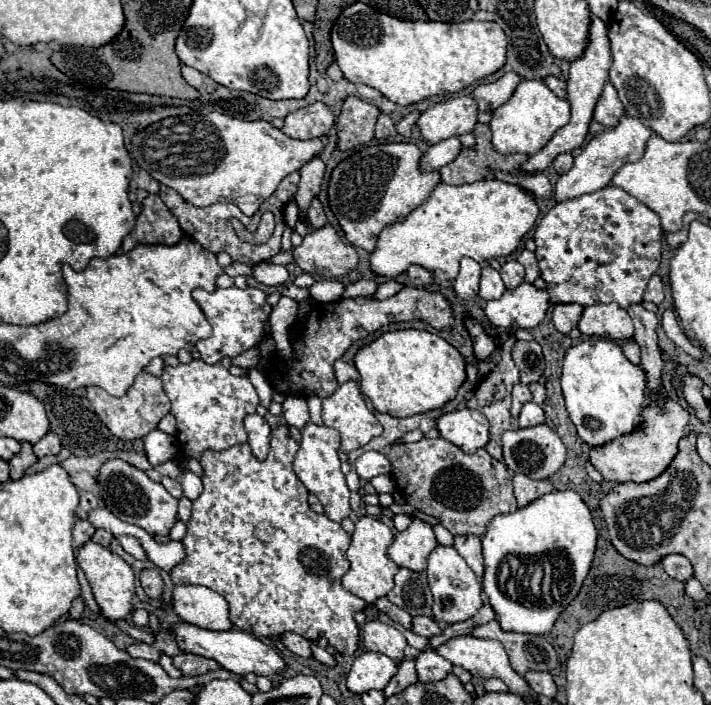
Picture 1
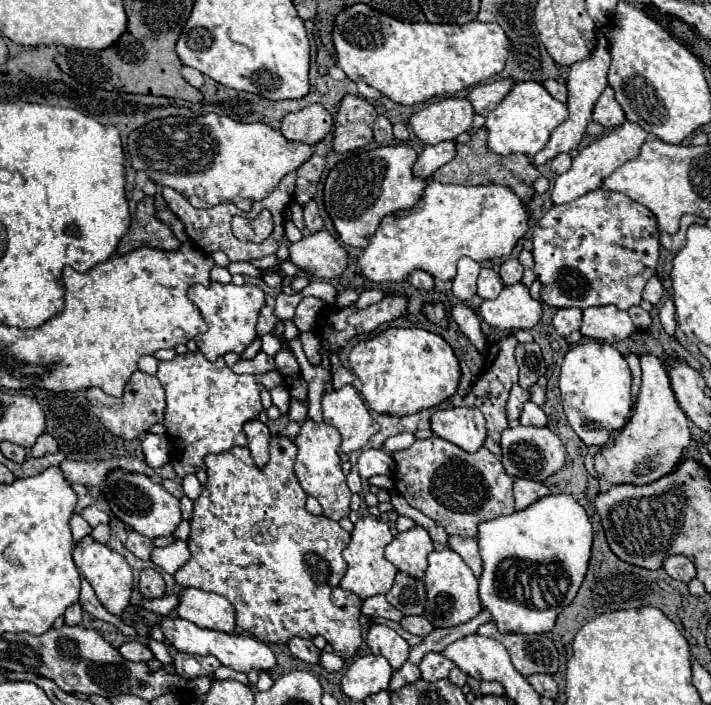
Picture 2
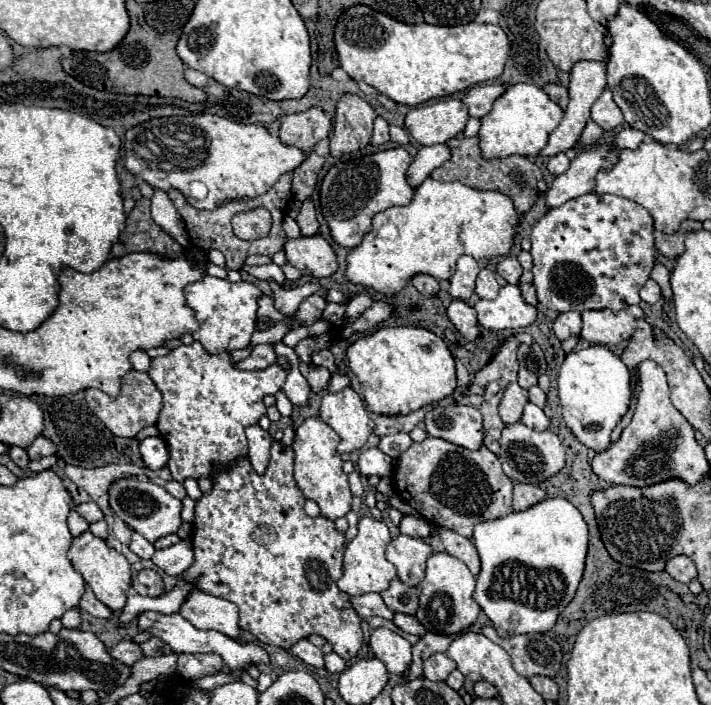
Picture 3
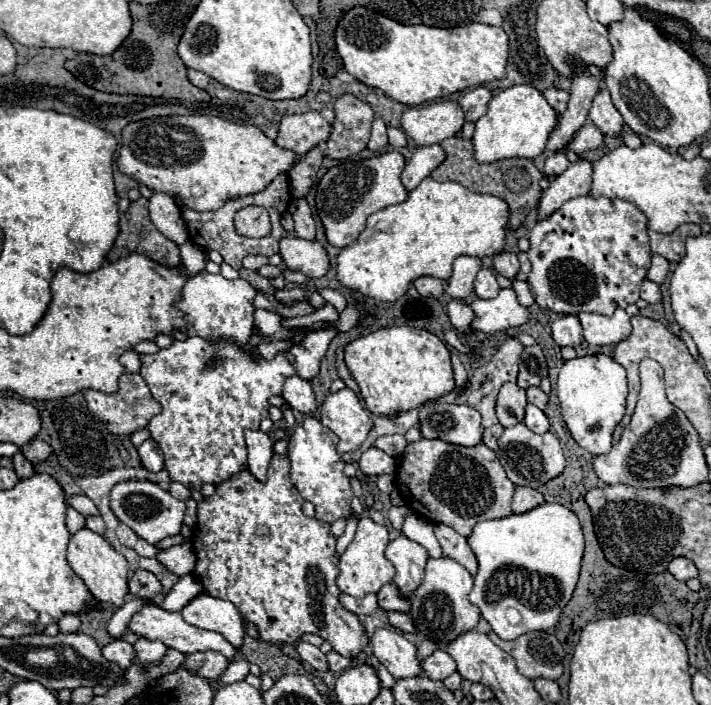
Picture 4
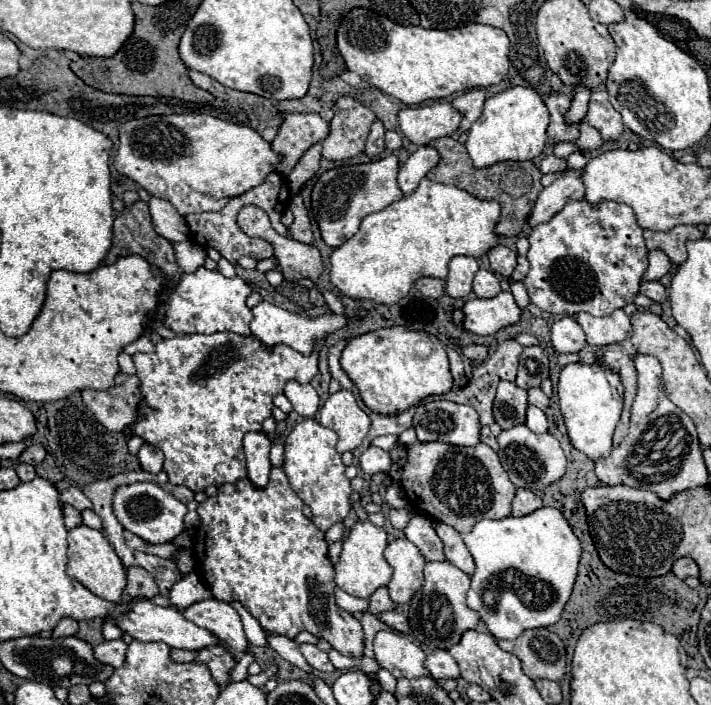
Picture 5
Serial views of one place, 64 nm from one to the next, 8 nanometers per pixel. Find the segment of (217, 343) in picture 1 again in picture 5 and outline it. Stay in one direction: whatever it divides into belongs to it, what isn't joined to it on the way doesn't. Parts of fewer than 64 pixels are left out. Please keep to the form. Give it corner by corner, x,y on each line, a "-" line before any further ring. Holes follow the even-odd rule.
200,266
192,274
182,274
172,286
164,310
164,326
176,334
214,334
230,330
246,336
250,334
248,322
252,320
252,312
246,306
250,292
252,288
242,278
226,278
218,270
206,270

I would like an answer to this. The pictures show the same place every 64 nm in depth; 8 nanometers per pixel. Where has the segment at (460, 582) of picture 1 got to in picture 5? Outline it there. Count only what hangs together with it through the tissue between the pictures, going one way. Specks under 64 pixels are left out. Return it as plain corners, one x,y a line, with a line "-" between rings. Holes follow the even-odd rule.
448,560
444,562
428,562
424,568
424,584
418,594
412,598
408,608
408,624
410,634
420,642
426,654
434,650
448,650
460,642
462,634
470,628
476,628
480,616
478,612
466,606
466,592
470,588
470,576
452,566

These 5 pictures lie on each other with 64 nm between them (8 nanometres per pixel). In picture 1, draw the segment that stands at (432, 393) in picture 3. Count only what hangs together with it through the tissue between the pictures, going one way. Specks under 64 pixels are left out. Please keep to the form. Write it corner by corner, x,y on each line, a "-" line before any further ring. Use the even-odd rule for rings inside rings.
392,330
362,346
354,356
360,374
360,390
376,412
390,416
414,416
442,408
466,380
466,360
438,334
426,330

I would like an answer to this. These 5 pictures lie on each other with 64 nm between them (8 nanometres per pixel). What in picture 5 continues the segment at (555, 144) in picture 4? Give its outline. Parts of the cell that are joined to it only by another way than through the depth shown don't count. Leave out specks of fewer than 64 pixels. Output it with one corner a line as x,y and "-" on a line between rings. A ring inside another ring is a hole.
576,86
576,96
572,100
572,106
566,114
568,122
582,122
588,110
588,98
590,98
590,90
584,86

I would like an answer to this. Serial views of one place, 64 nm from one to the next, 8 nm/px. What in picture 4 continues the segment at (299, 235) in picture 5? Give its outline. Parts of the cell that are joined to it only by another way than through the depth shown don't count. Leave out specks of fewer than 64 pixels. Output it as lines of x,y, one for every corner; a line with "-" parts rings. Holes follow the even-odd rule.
298,198
294,210
294,236
302,240
312,240
314,234
316,234
316,224
312,218
312,210
304,198

